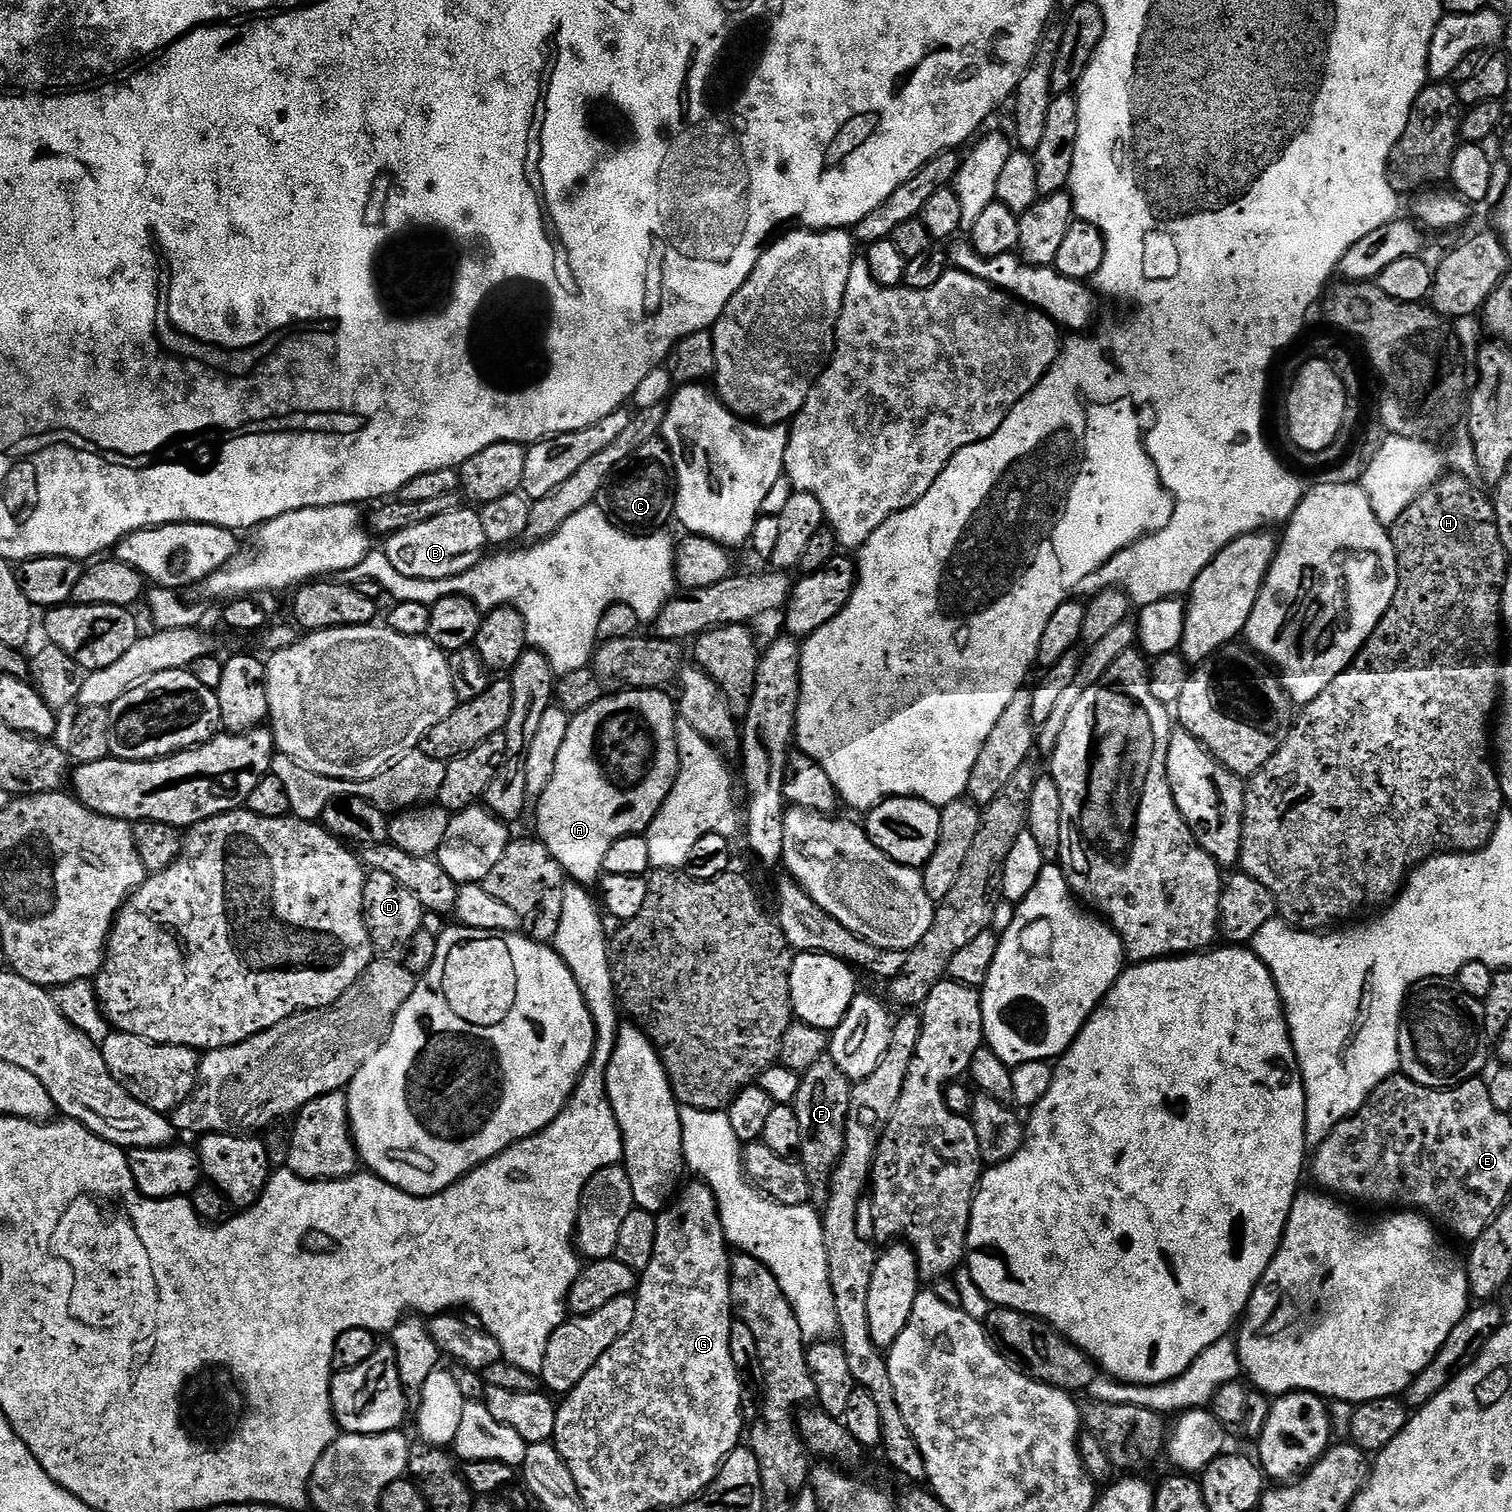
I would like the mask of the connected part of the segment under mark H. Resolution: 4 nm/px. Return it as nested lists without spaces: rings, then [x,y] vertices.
[[[1445,474],[1445,475],[1443,475],[1443,476],[1441,476],[1441,477],[1440,477],[1440,479],[1439,479],[1439,480],[1437,480],[1437,481],[1436,481],[1436,483],[1434,483],[1434,484],[1431,484],[1431,485],[1430,485],[1430,486],[1429,486],[1429,488],[1425,488],[1425,490],[1424,490],[1424,493],[1422,493],[1422,495],[1421,495],[1421,496],[1419,496],[1419,497],[1418,497],[1418,498],[1414,498],[1414,502],[1410,502],[1410,506],[1406,506],[1406,510],[1405,510],[1405,511],[1404,511],[1404,513],[1403,513],[1403,514],[1401,514],[1401,515],[1400,515],[1400,517],[1399,517],[1399,518],[1398,518],[1398,522],[1397,522],[1397,523],[1396,523],[1396,524],[1394,524],[1394,525],[1391,525],[1391,528],[1390,528],[1390,535],[1391,535],[1391,538],[1392,538],[1392,541],[1393,541],[1393,542],[1394,542],[1394,550],[1395,550],[1395,551],[1396,551],[1396,557],[1397,557],[1397,558],[1398,558],[1398,590],[1397,590],[1397,591],[1396,591],[1396,593],[1395,593],[1395,594],[1394,594],[1394,598],[1393,598],[1393,599],[1392,599],[1392,601],[1391,601],[1391,602],[1390,602],[1390,606],[1389,606],[1389,607],[1388,607],[1388,609],[1387,609],[1387,610],[1386,610],[1386,614],[1385,614],[1385,615],[1384,615],[1384,617],[1382,617],[1382,618],[1381,618],[1381,620],[1380,620],[1380,621],[1379,621],[1379,622],[1378,622],[1378,626],[1377,626],[1377,627],[1376,627],[1376,629],[1374,629],[1374,630],[1373,630],[1373,632],[1372,632],[1372,637],[1370,637],[1370,638],[1369,638],[1369,639],[1368,639],[1368,640],[1367,640],[1367,642],[1365,642],[1365,644],[1364,644],[1364,647],[1363,647],[1363,648],[1361,648],[1361,649],[1360,649],[1360,653],[1359,653],[1359,654],[1358,654],[1358,655],[1357,655],[1357,656],[1356,656],[1356,659],[1355,659],[1355,660],[1353,660],[1353,661],[1352,661],[1352,665],[1351,665],[1351,666],[1349,666],[1349,668],[1347,668],[1347,669],[1346,669],[1346,670],[1345,670],[1345,671],[1344,671],[1344,672],[1343,672],[1343,673],[1342,673],[1342,674],[1338,674],[1338,678],[1334,678],[1334,682],[1330,682],[1330,686],[1326,686],[1326,690],[1322,690],[1322,694],[1318,694],[1318,698],[1314,698],[1314,702],[1310,702],[1310,703],[1309,703],[1309,704],[1305,704],[1305,705],[1303,705],[1303,707],[1301,707],[1301,708],[1300,708],[1300,709],[1299,709],[1299,712],[1298,712],[1298,715],[1297,715],[1297,716],[1296,716],[1296,717],[1295,717],[1295,720],[1294,720],[1294,723],[1293,723],[1293,726],[1292,726],[1292,729],[1291,729],[1291,730],[1290,730],[1290,734],[1289,734],[1289,735],[1288,735],[1288,737],[1287,737],[1287,738],[1286,738],[1286,742],[1282,742],[1282,746],[1281,746],[1281,747],[1280,747],[1280,749],[1279,749],[1279,750],[1278,750],[1278,754],[1274,754],[1274,758],[1270,758],[1270,762],[1266,762],[1266,766],[1262,766],[1262,770],[1258,770],[1258,771],[1257,771],[1257,772],[1256,772],[1256,775],[1255,775],[1255,776],[1253,776],[1253,777],[1251,777],[1251,779],[1249,779],[1249,780],[1248,780],[1248,781],[1247,781],[1247,784],[1246,784],[1246,787],[1245,787],[1245,789],[1244,789],[1244,821],[1243,821],[1243,822],[1242,822],[1242,846],[1241,846],[1241,847],[1240,847],[1240,862],[1239,862],[1239,867],[1240,867],[1240,868],[1241,868],[1241,869],[1242,869],[1242,872],[1243,872],[1243,875],[1246,875],[1246,876],[1249,876],[1249,877],[1250,877],[1250,878],[1254,878],[1254,879],[1255,879],[1255,880],[1257,880],[1257,881],[1258,881],[1258,882],[1262,882],[1262,886],[1266,886],[1266,890],[1270,890],[1270,891],[1271,891],[1271,892],[1272,892],[1272,893],[1273,893],[1273,894],[1274,894],[1274,898],[1275,898],[1275,899],[1276,899],[1276,910],[1277,910],[1277,913],[1279,913],[1279,915],[1280,915],[1280,916],[1281,916],[1281,917],[1282,917],[1282,919],[1283,919],[1283,921],[1284,921],[1284,923],[1285,923],[1285,924],[1287,924],[1287,925],[1289,925],[1289,926],[1291,926],[1291,927],[1293,927],[1293,928],[1295,928],[1295,929],[1297,929],[1297,930],[1303,930],[1303,931],[1306,931],[1306,932],[1318,932],[1318,931],[1321,931],[1321,930],[1328,930],[1328,929],[1331,929],[1331,928],[1332,928],[1332,927],[1333,927],[1333,926],[1340,926],[1340,925],[1343,925],[1343,924],[1344,924],[1344,923],[1345,923],[1345,922],[1348,922],[1348,921],[1344,921],[1344,922],[1343,922],[1343,920],[1348,920],[1348,919],[1350,919],[1350,918],[1351,918],[1351,916],[1356,916],[1356,915],[1358,915],[1358,914],[1359,914],[1359,912],[1360,912],[1360,911],[1362,911],[1362,910],[1363,910],[1363,908],[1376,908],[1376,909],[1372,909],[1372,910],[1380,910],[1380,909],[1383,909],[1383,908],[1384,908],[1384,907],[1385,907],[1385,906],[1387,906],[1387,905],[1389,905],[1389,904],[1391,904],[1391,903],[1392,903],[1392,901],[1393,901],[1393,900],[1395,900],[1395,899],[1396,899],[1396,897],[1397,897],[1397,895],[1398,895],[1398,893],[1399,893],[1399,891],[1400,891],[1400,889],[1401,889],[1401,888],[1403,888],[1403,887],[1404,887],[1404,885],[1405,885],[1405,883],[1406,883],[1406,881],[1407,881],[1407,879],[1408,879],[1408,877],[1409,877],[1409,875],[1410,875],[1410,873],[1411,873],[1411,871],[1412,871],[1412,869],[1413,869],[1413,868],[1415,868],[1415,867],[1416,867],[1416,865],[1418,865],[1418,864],[1423,864],[1423,863],[1424,863],[1424,861],[1426,861],[1426,860],[1429,860],[1429,859],[1430,859],[1430,858],[1431,858],[1431,856],[1435,856],[1435,855],[1437,855],[1437,854],[1443,854],[1443,853],[1445,853],[1445,852],[1477,852],[1477,851],[1478,851],[1478,850],[1479,850],[1479,848],[1484,848],[1484,847],[1486,847],[1486,845],[1487,845],[1487,844],[1488,844],[1488,840],[1489,840],[1489,839],[1490,839],[1490,838],[1491,838],[1491,836],[1492,836],[1492,835],[1493,835],[1493,834],[1494,834],[1494,830],[1495,830],[1495,829],[1496,829],[1496,826],[1497,826],[1497,824],[1499,824],[1499,823],[1500,823],[1500,814],[1501,814],[1501,812],[1503,812],[1503,811],[1505,811],[1505,808],[1506,808],[1506,805],[1505,805],[1505,802],[1504,802],[1504,795],[1503,795],[1503,794],[1502,794],[1502,790],[1501,790],[1501,789],[1500,789],[1500,778],[1499,778],[1499,775],[1498,775],[1498,768],[1497,768],[1497,765],[1496,765],[1496,764],[1495,764],[1495,763],[1493,763],[1493,761],[1492,761],[1492,764],[1491,764],[1491,762],[1490,762],[1490,761],[1488,761],[1488,723],[1490,723],[1490,722],[1491,722],[1491,720],[1492,720],[1492,711],[1494,711],[1494,710],[1495,710],[1495,708],[1496,708],[1496,711],[1497,711],[1497,708],[1498,708],[1498,701],[1499,701],[1499,700],[1500,700],[1500,699],[1501,699],[1501,696],[1502,696],[1502,693],[1501,693],[1501,691],[1500,691],[1500,674],[1501,674],[1501,671],[1502,671],[1502,660],[1501,660],[1501,657],[1499,657],[1499,658],[1498,658],[1498,657],[1496,657],[1496,651],[1498,651],[1498,650],[1499,650],[1499,648],[1500,648],[1500,632],[1501,632],[1501,633],[1502,633],[1502,613],[1501,613],[1501,611],[1500,611],[1500,594],[1501,594],[1501,592],[1503,592],[1503,591],[1504,591],[1504,579],[1506,579],[1506,577],[1508,577],[1508,576],[1509,576],[1509,574],[1510,574],[1510,568],[1508,568],[1508,560],[1510,560],[1510,556],[1509,556],[1509,553],[1507,553],[1507,552],[1505,552],[1505,550],[1504,550],[1504,547],[1503,547],[1503,546],[1502,546],[1502,538],[1501,538],[1501,537],[1500,537],[1500,535],[1499,535],[1499,534],[1498,534],[1498,522],[1497,522],[1497,521],[1496,521],[1496,506],[1495,506],[1495,503],[1493,503],[1493,501],[1492,501],[1492,500],[1491,500],[1491,499],[1489,499],[1489,497],[1488,497],[1488,500],[1487,500],[1487,498],[1486,498],[1486,497],[1484,497],[1484,496],[1483,496],[1483,494],[1482,494],[1482,493],[1480,493],[1480,492],[1479,492],[1479,490],[1478,490],[1478,489],[1476,489],[1476,488],[1475,488],[1475,486],[1474,486],[1474,485],[1472,485],[1472,483],[1473,483],[1473,481],[1472,481],[1472,480],[1471,480],[1471,479],[1469,479],[1469,477],[1467,477],[1467,476],[1465,476],[1465,475],[1463,475],[1463,474],[1455,474],[1455,475],[1456,475],[1456,476],[1451,476],[1451,474]]]

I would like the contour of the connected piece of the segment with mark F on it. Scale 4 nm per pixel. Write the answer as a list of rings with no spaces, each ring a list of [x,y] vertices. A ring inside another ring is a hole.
[[[825,1058],[814,1062],[810,1070],[802,1073],[798,1086],[798,1098],[794,1105],[798,1114],[798,1126],[802,1129],[802,1150],[798,1163],[806,1170],[806,1178],[812,1187],[811,1203],[823,1206],[828,1200],[828,1184],[846,1146],[846,1122],[850,1114],[850,1098],[853,1081],[848,1079],[836,1063]]]

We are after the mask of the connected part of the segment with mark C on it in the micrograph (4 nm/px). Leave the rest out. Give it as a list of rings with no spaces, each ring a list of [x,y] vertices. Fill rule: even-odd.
[[[657,438],[646,442],[621,467],[617,468],[602,486],[598,497],[601,510],[616,528],[634,536],[659,533],[676,514],[676,463],[672,450]]]

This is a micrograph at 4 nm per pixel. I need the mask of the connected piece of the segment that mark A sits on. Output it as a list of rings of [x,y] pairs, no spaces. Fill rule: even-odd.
[[[633,688],[627,692],[618,692],[615,694],[605,695],[603,700],[594,702],[590,710],[582,710],[577,716],[571,717],[566,730],[566,742],[562,742],[562,750],[558,750],[558,762],[554,766],[554,778],[550,778],[550,786],[540,797],[536,808],[536,832],[540,843],[544,844],[550,854],[564,867],[565,873],[575,883],[585,886],[592,886],[599,881],[604,872],[604,863],[606,862],[606,850],[618,842],[618,838],[623,836],[638,836],[647,833],[650,822],[658,814],[658,810],[666,802],[670,790],[674,786],[677,774],[680,773],[680,755],[678,754],[678,708],[667,696],[667,691],[653,690],[650,688]]]

